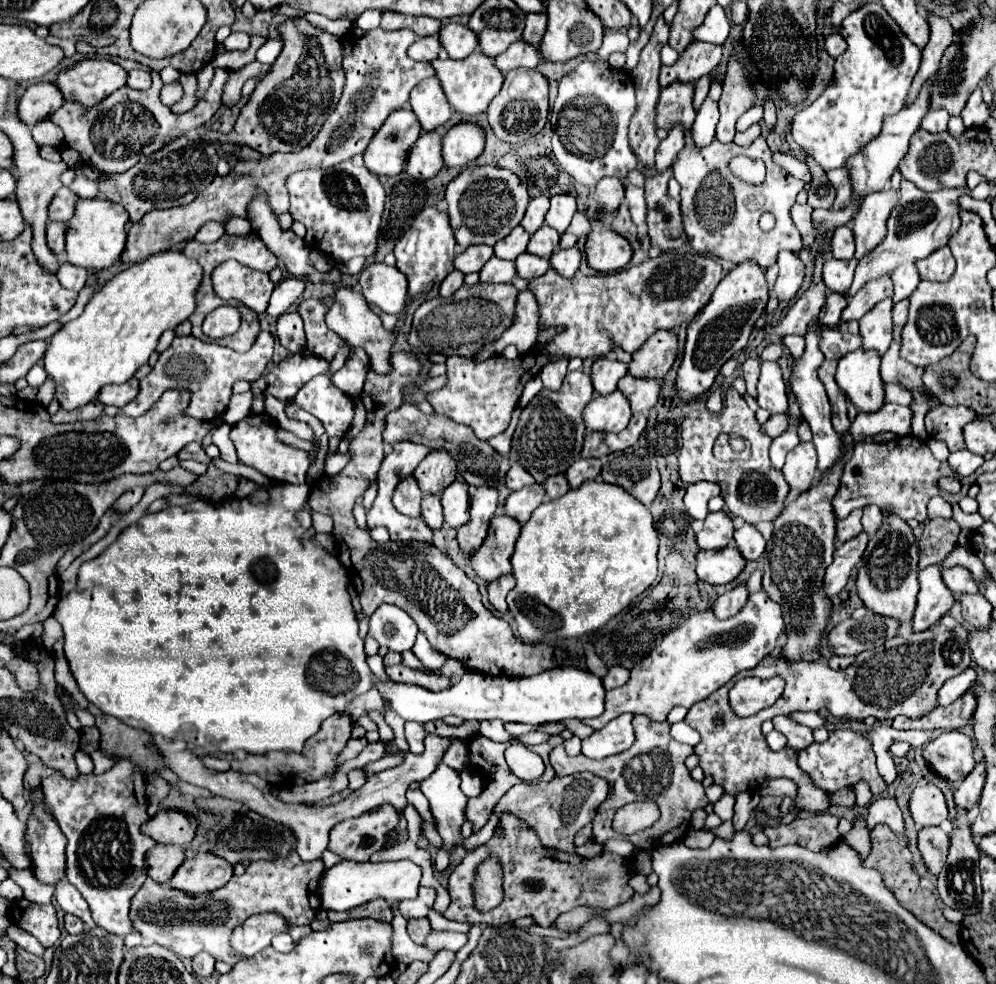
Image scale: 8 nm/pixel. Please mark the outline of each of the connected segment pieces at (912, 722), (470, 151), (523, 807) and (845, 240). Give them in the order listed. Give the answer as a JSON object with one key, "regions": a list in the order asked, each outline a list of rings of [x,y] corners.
{"regions":[[[[972,691],[964,693],[958,701],[948,707],[938,707],[920,719],[896,717],[894,729],[930,729],[930,731],[956,731],[962,729],[974,715],[976,695]]],[[[458,123],[442,137],[442,157],[446,167],[464,167],[484,151],[484,131],[472,123]]],[[[576,773],[566,777],[554,777],[544,783],[518,783],[514,785],[496,804],[493,812],[502,817],[504,811],[512,811],[526,819],[526,823],[538,833],[544,847],[552,847],[558,851],[574,853],[574,835],[594,819],[596,809],[606,799],[610,785],[606,779],[596,777],[594,773]]],[[[838,227],[832,237],[832,255],[836,259],[850,261],[854,257],[854,233],[850,227]]]]}

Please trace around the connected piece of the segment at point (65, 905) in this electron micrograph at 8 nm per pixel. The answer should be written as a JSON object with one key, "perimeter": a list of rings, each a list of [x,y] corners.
{"perimeter":[[[66,879],[56,883],[56,899],[58,899],[60,907],[64,909],[64,913],[70,913],[70,915],[76,915],[78,919],[82,919],[86,929],[96,927],[96,923],[88,911],[88,903],[82,899],[82,895],[76,891],[76,887],[72,887]]]}

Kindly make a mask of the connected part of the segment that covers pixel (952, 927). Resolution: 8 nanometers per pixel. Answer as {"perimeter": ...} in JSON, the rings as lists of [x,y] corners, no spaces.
{"perimeter":[[[876,825],[876,827],[870,831],[870,841],[872,841],[872,851],[870,851],[870,855],[866,857],[864,865],[866,865],[866,867],[872,867],[872,869],[878,869],[878,871],[882,873],[882,877],[884,877],[886,887],[888,887],[888,889],[896,895],[896,899],[898,899],[908,911],[912,911],[922,923],[926,923],[930,929],[938,931],[938,933],[940,933],[944,939],[948,939],[950,943],[958,943],[960,925],[958,925],[958,923],[948,923],[948,921],[944,919],[942,911],[940,911],[938,905],[936,905],[938,897],[936,897],[932,891],[920,887],[916,871],[914,871],[912,865],[900,855],[900,851],[906,847],[908,841],[902,839],[902,837],[896,837],[896,835],[890,831],[888,825]]]}

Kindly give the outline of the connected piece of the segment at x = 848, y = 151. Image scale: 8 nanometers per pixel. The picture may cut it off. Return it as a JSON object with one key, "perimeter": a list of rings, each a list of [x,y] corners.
{"perimeter":[[[868,1],[852,11],[842,21],[840,33],[846,39],[848,49],[836,57],[834,77],[830,85],[824,89],[822,97],[818,97],[810,107],[798,111],[792,123],[792,139],[804,149],[806,155],[810,155],[820,167],[824,167],[824,171],[844,167],[850,155],[854,155],[860,147],[864,147],[880,133],[884,117],[902,109],[908,87],[912,85],[912,79],[920,67],[920,49],[900,31],[896,21],[884,11],[882,3],[878,1]]]}

